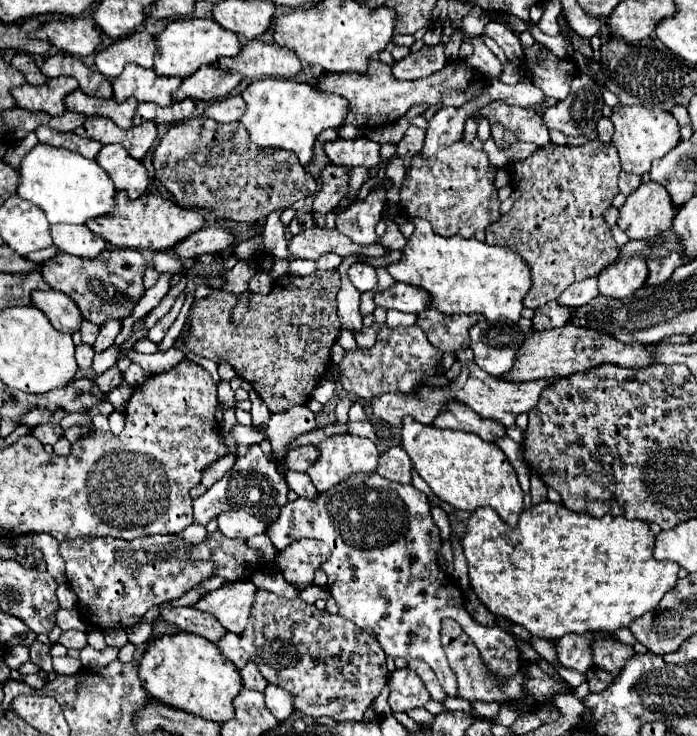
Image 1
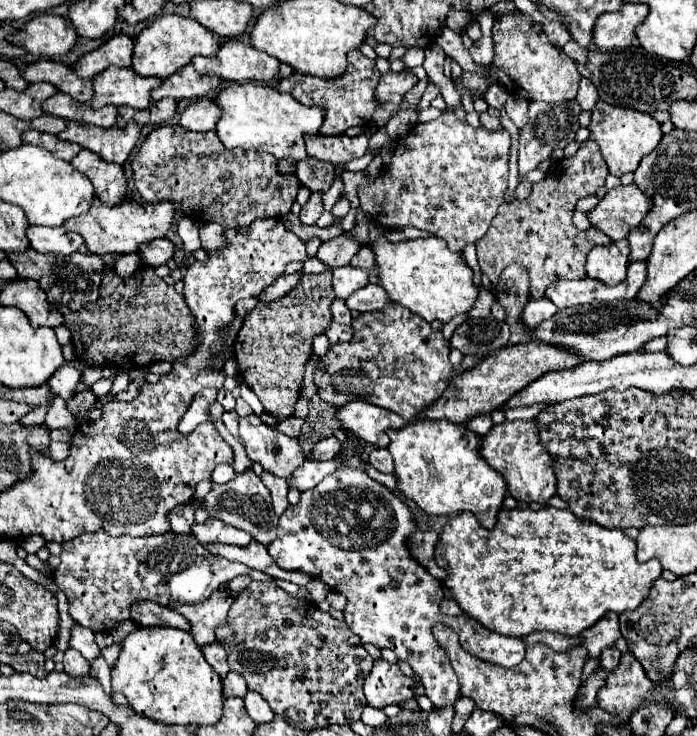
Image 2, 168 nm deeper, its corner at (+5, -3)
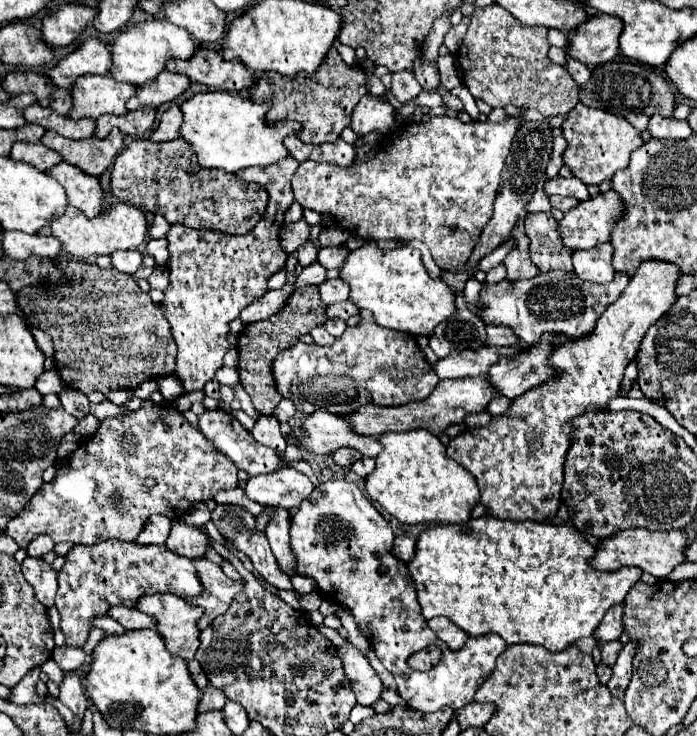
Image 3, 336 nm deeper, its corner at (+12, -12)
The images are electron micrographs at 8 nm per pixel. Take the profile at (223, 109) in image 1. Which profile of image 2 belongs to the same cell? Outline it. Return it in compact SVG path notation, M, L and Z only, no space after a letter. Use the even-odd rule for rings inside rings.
M197 99L185 107L181 113L181 127L189 131L213 131L215 119L219 117L219 109L215 107L213 99Z

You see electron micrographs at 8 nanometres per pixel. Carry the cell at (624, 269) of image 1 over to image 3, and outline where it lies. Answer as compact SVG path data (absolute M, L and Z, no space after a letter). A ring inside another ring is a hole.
M598 244L588 250L574 250L574 272L580 280L608 284L614 280L612 268L612 244Z

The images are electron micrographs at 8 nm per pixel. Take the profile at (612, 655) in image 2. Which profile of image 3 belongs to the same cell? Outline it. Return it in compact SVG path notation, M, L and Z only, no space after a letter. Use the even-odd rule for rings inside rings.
M614 640L614 642L604 644L604 646L602 646L602 662L604 662L606 666L612 666L612 664L616 662L616 656L618 656L620 648L622 648L622 642L620 642L620 640Z

